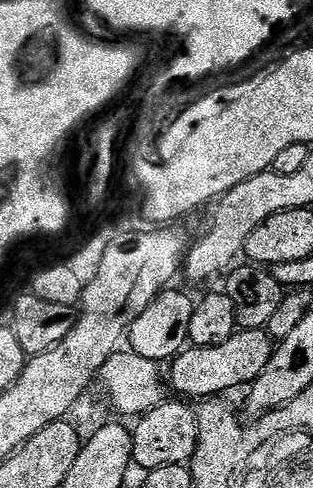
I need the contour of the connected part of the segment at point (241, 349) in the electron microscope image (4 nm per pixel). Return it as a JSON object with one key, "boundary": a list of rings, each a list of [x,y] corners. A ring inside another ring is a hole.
{"boundary":[[[245,328],[237,330],[228,340],[221,342],[221,346],[205,346],[204,348],[188,346],[184,348],[174,360],[170,361],[169,368],[171,368],[171,373],[169,371],[166,373],[165,380],[169,385],[170,391],[172,388],[175,391],[172,393],[178,394],[180,397],[219,398],[224,395],[222,392],[231,392],[234,388],[241,387],[240,389],[242,389],[244,386],[250,386],[259,377],[261,370],[265,370],[265,366],[274,352],[275,344],[264,329]]]}

